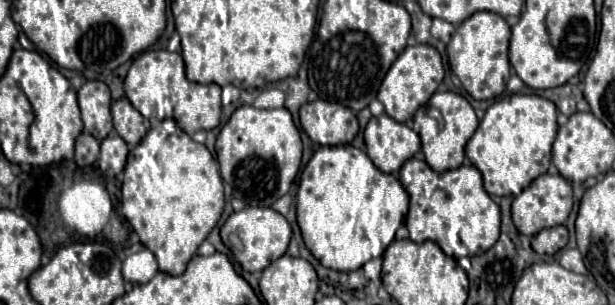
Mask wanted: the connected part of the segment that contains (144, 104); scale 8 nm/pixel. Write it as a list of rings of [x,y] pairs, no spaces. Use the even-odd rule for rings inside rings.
[[[150,49],[140,53],[124,79],[124,91],[130,103],[150,119],[172,118],[182,131],[194,135],[202,129],[214,129],[220,123],[220,87],[216,83],[200,85],[186,79],[185,64],[182,55],[166,49]]]

